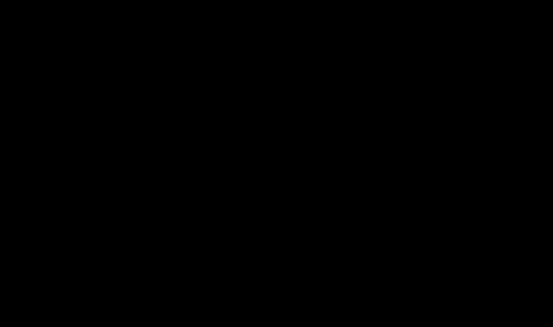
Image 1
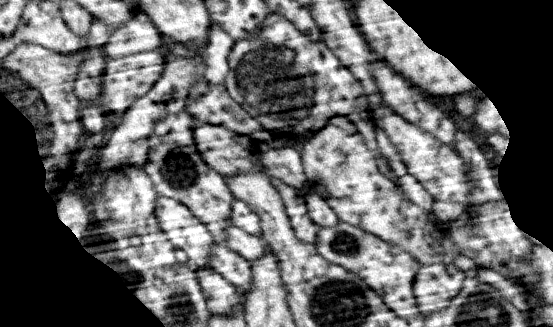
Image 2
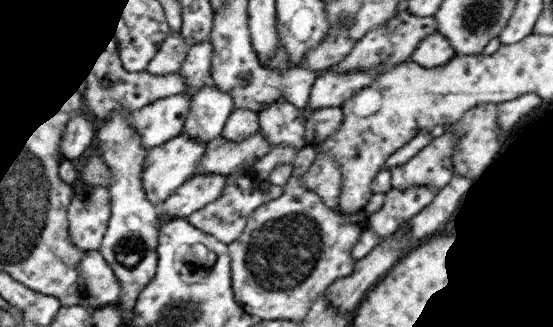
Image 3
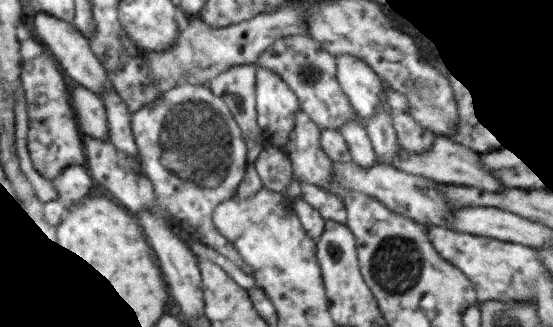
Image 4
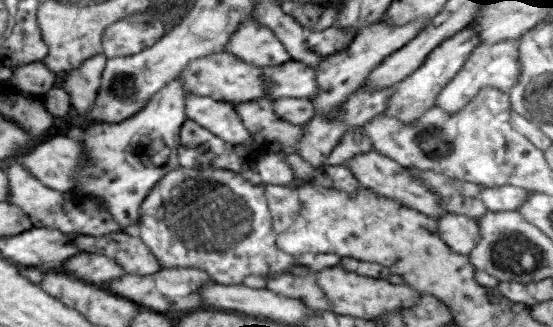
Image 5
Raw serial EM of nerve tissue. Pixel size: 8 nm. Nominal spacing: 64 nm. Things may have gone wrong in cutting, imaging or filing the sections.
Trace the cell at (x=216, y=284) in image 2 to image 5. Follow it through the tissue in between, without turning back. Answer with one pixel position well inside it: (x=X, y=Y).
(x=334, y=40)

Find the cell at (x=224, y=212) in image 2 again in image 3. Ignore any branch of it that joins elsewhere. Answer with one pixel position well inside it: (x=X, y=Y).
(x=168, y=166)

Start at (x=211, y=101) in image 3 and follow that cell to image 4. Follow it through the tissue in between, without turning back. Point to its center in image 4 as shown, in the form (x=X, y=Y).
(x=356, y=136)

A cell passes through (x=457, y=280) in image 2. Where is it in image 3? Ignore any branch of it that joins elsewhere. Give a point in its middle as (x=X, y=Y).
(x=435, y=49)

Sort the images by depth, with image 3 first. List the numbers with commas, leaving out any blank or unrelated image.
3, 5, 4, 2

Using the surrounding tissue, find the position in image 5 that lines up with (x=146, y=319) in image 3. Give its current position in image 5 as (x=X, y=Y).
(x=75, y=139)

